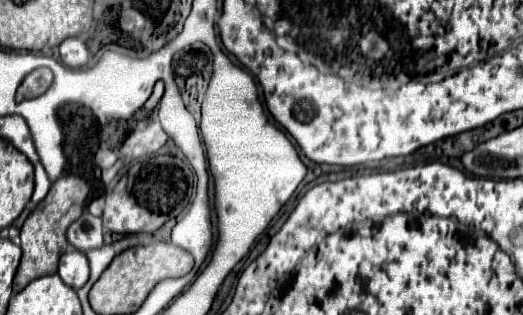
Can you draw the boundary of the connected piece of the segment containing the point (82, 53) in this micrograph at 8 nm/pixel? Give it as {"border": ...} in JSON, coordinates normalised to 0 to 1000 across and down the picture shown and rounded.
{"border":[[[151,117],[124,124],[124,130],[113,143],[113,168],[117,168],[117,194],[120,194],[128,213],[159,213],[159,206],[170,194],[166,143],[163,143],[163,130],[155,130]]]}

